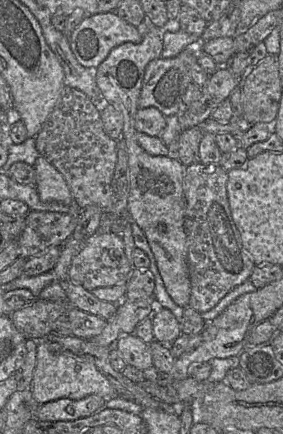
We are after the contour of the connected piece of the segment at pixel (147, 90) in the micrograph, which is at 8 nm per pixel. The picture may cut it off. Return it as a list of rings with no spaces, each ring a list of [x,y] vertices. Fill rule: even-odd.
[[[189,45],[173,58],[159,58],[150,61],[146,67],[139,98],[139,109],[155,107],[165,116],[177,114],[184,107],[184,94],[192,83],[190,69],[203,53],[199,45]]]

